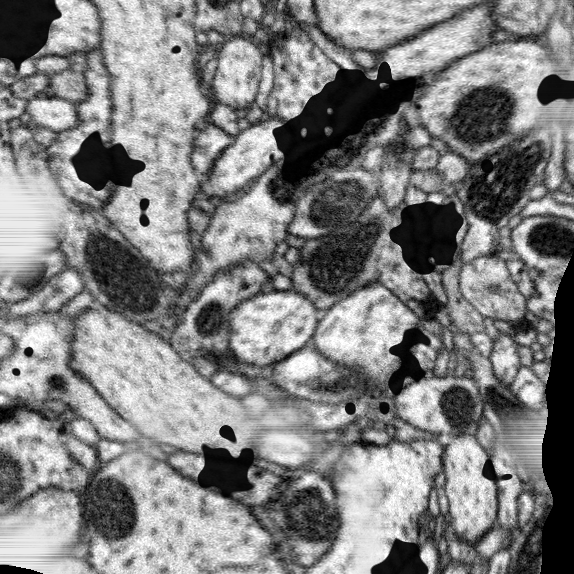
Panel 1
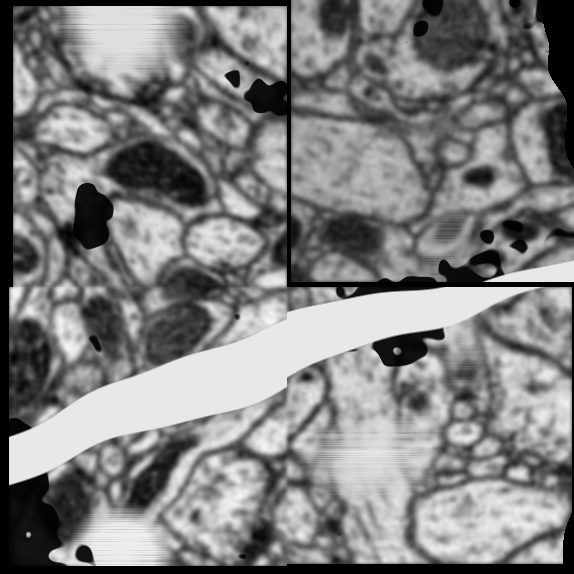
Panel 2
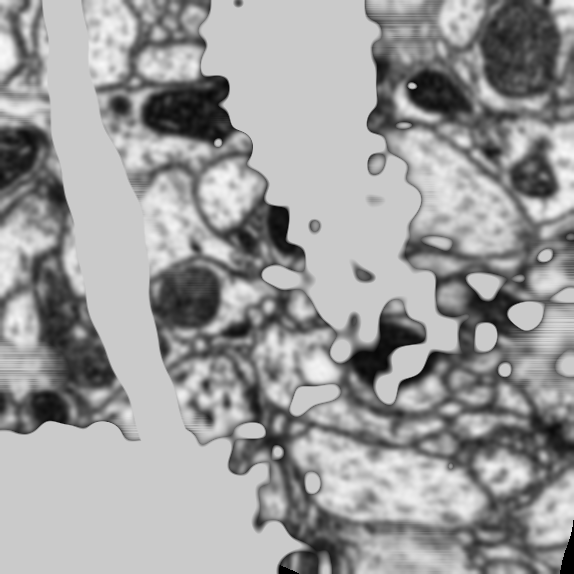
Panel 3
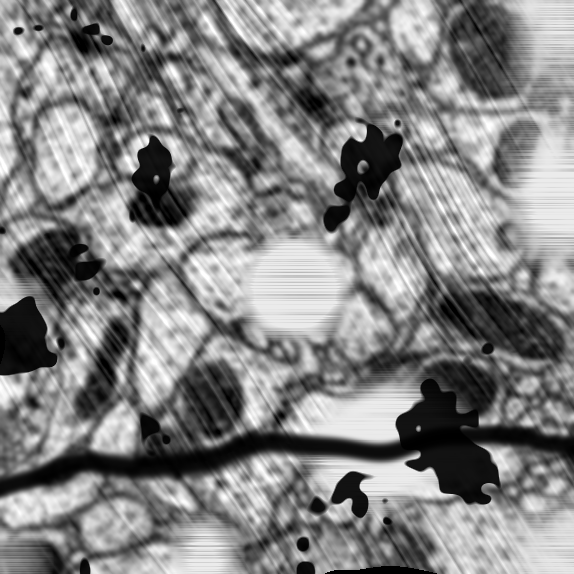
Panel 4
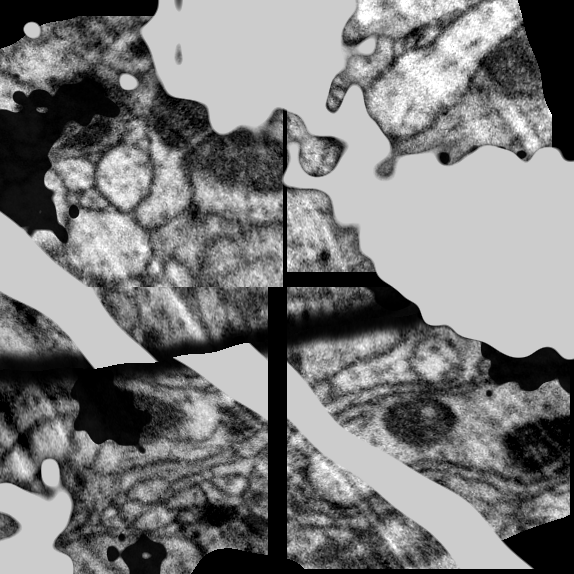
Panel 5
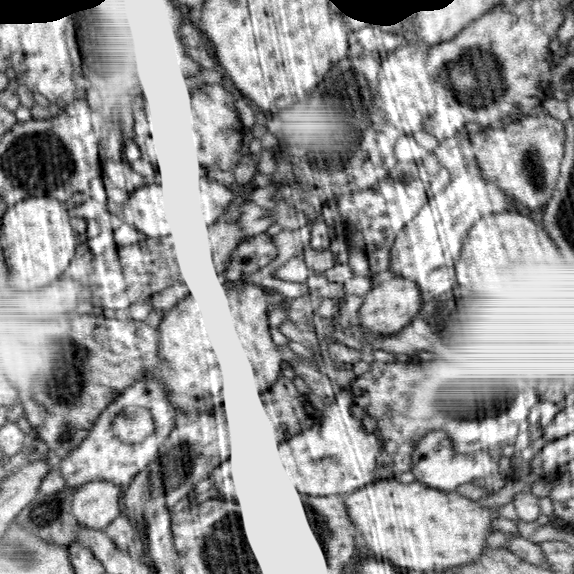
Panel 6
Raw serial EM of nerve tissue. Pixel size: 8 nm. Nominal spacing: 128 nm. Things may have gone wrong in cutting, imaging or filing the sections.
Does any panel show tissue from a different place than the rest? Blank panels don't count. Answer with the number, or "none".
5

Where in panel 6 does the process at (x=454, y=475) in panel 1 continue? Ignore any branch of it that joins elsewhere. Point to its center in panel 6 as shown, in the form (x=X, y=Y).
(x=37, y=242)

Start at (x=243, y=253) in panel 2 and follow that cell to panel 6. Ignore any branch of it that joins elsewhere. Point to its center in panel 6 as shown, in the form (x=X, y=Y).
(x=206, y=364)

